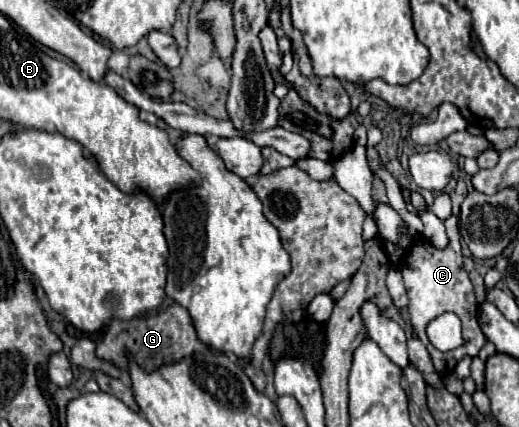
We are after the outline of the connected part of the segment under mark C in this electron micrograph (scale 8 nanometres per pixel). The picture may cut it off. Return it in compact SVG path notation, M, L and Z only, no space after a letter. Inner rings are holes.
M450 215L446 221L446 233L448 233L448 245L444 249L434 247L428 239L418 239L420 245L424 247L424 255L422 257L414 257L414 261L404 261L402 263L402 275L404 275L404 285L408 289L408 311L410 311L410 321L412 327L418 335L418 339L426 345L426 349L432 355L434 367L440 375L448 375L450 371L454 371L456 363L462 357L476 357L480 353L480 349L486 345L486 337L478 325L478 301L474 297L474 289L472 289L472 281L462 265L462 247L460 247L460 233L458 233L458 215ZM452 311L460 317L462 321L462 335L464 335L464 343L460 347L456 347L450 353L442 353L436 347L430 345L428 337L426 337L426 325L430 319L434 319L440 313Z

